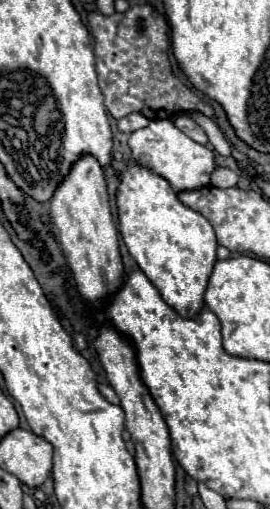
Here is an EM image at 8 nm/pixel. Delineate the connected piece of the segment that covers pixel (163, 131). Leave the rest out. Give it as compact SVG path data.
M168 119L150 121L148 127L130 133L128 145L132 149L132 159L136 163L140 163L142 167L146 167L148 171L164 177L176 193L188 191L188 189L200 189L200 187L208 185L210 183L210 173L216 169L214 153L208 147L204 147L204 145L192 141L190 137L186 137Z

